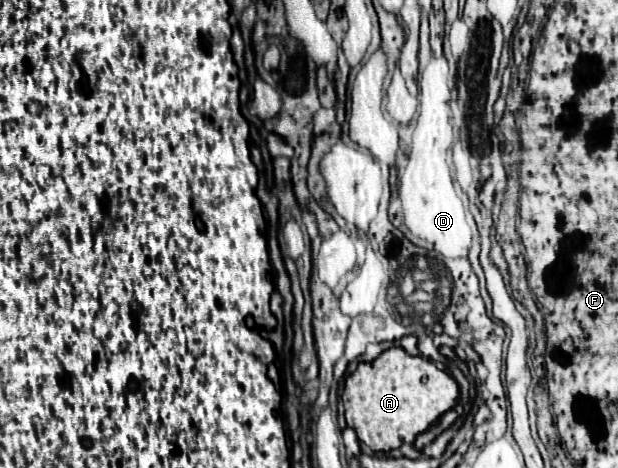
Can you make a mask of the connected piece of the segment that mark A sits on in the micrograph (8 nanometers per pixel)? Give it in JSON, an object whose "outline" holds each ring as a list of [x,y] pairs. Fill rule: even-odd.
{"outline":[[[399,346],[385,350],[373,362],[361,362],[357,370],[347,376],[345,392],[341,396],[347,426],[353,428],[357,438],[375,452],[389,452],[403,444],[413,444],[415,436],[451,410],[457,398],[459,386],[451,376],[423,356],[409,356]]]}

